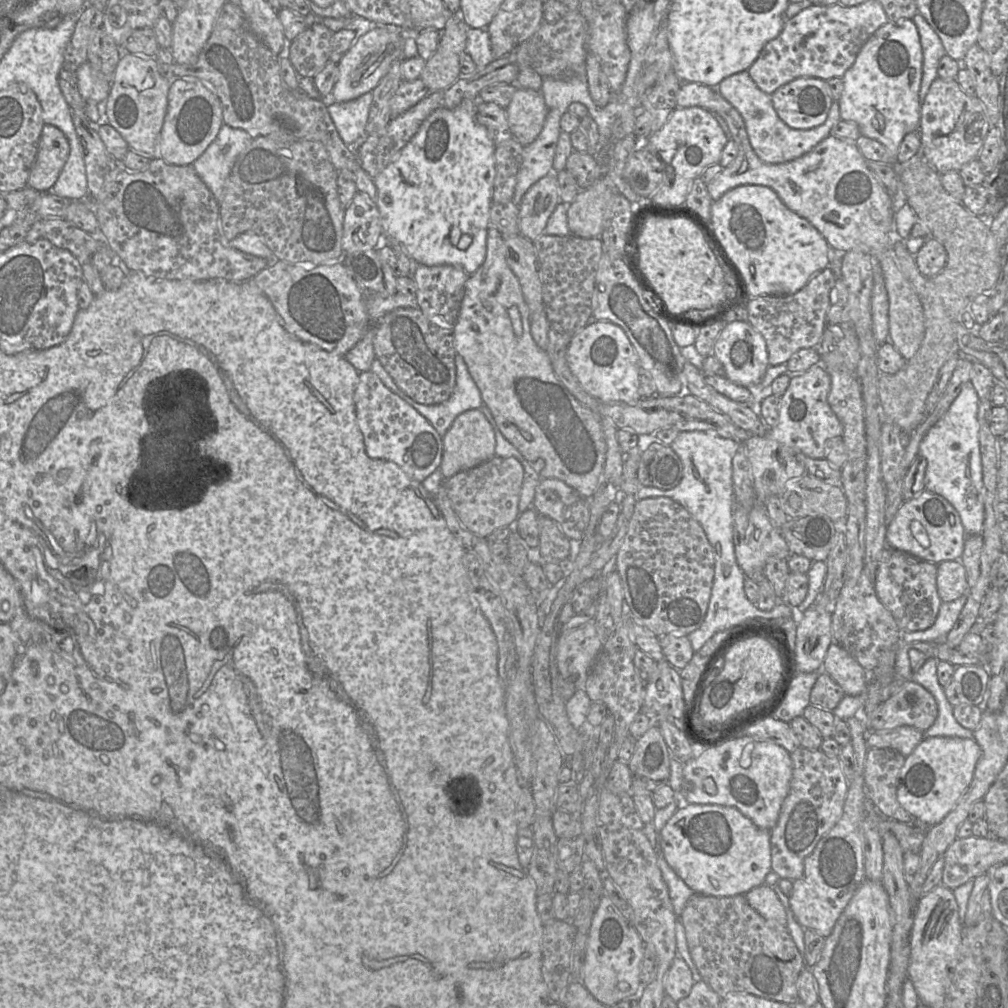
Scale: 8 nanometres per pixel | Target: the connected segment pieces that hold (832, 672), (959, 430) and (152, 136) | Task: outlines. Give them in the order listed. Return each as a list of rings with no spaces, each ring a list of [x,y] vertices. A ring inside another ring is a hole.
[[[835,641],[827,650],[822,671],[841,686],[845,695],[860,695],[868,687],[869,673]]]
[[[970,381],[965,383],[949,410],[929,429],[919,446],[919,456],[923,456],[927,460],[925,490],[947,499],[959,513],[966,533],[970,535],[981,535],[984,523],[985,487],[979,444],[980,425],[977,417],[979,403],[980,399],[973,384]]]
[[[123,52],[111,80],[105,101],[107,122],[128,144],[128,148],[150,159],[159,158],[159,135],[163,126],[171,80],[159,71],[155,57]]]

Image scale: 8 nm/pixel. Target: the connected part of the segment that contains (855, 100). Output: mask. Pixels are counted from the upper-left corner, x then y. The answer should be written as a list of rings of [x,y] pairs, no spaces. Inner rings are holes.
[[[912,19],[889,21],[864,44],[854,64],[842,77],[843,91],[838,100],[842,120],[855,123],[860,134],[879,141],[897,159],[900,144],[910,132],[919,130],[921,103],[919,91],[923,74],[923,53],[920,37]]]

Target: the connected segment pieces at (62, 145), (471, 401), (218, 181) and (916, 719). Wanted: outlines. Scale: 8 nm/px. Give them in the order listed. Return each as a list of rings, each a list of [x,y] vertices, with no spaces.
[[[45,124],[28,177],[28,187],[40,193],[50,191],[68,159],[69,151],[69,142],[63,132],[53,125]]]
[[[456,354],[456,356],[455,356],[455,366],[456,366],[456,384],[455,384],[455,388],[454,388],[453,393],[451,394],[451,396],[450,396],[447,400],[445,400],[445,401],[443,401],[443,402],[441,402],[441,403],[439,403],[439,404],[432,404],[432,405],[421,404],[421,403],[418,403],[418,402],[416,402],[415,400],[413,400],[409,395],[407,395],[407,394],[396,384],[396,382],[394,381],[394,379],[390,376],[390,374],[389,374],[389,373],[386,371],[386,369],[385,369],[385,372],[387,373],[387,375],[389,376],[389,378],[391,378],[391,380],[392,380],[392,381],[395,383],[395,385],[397,386],[397,387],[396,387],[397,390],[405,397],[404,401],[406,401],[410,406],[412,406],[413,408],[415,408],[422,416],[424,416],[424,417],[430,422],[430,424],[436,429],[436,431],[439,433],[439,435],[440,435],[442,438],[445,436],[445,434],[446,434],[447,431],[450,429],[451,425],[453,424],[454,420],[455,420],[460,414],[462,414],[462,413],[464,413],[464,412],[466,412],[466,411],[468,411],[468,410],[479,409],[482,405],[484,405],[484,404],[483,404],[482,397],[481,397],[481,393],[480,393],[477,385],[475,384],[473,378],[471,377],[471,375],[470,375],[470,373],[469,373],[469,371],[468,371],[468,369],[467,369],[467,365],[466,365],[466,363],[465,363],[465,361],[464,361],[464,359],[463,359],[463,357],[460,356],[460,355],[458,355],[458,354]]]
[[[222,124],[215,140],[192,164],[217,201],[221,199],[226,179],[236,159],[251,142],[252,137],[246,131]]]
[[[909,680],[869,714],[863,714],[868,731],[888,731],[899,726],[927,730],[936,720],[934,696],[921,684]]]

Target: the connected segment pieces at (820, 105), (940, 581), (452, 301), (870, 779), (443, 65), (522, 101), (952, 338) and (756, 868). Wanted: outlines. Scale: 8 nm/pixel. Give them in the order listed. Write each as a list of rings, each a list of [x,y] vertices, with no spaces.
[[[815,77],[796,78],[779,87],[771,98],[780,119],[793,129],[811,129],[823,124],[834,101],[827,81]]]
[[[960,560],[937,564],[937,592],[942,602],[956,600],[967,591],[967,573]]]
[[[414,265],[412,278],[416,283],[417,303],[430,322],[443,329],[454,329],[469,276],[460,267],[453,265]]]
[[[869,748],[866,754],[864,768],[864,784],[866,797],[884,817],[904,824],[914,824],[915,818],[907,812],[897,799],[899,776],[905,757],[891,748]]]
[[[458,11],[440,33],[438,47],[420,75],[430,92],[443,90],[461,78],[460,55],[466,48],[467,28]]]
[[[517,88],[505,108],[509,128],[522,146],[531,144],[540,134],[547,116],[541,91]]]
[[[921,151],[906,163],[898,163],[897,173],[901,181],[902,199],[913,209],[918,222],[928,226],[931,237],[938,240],[947,252],[947,262],[944,269],[935,276],[924,276],[918,269],[915,256],[907,249],[905,240],[896,238],[894,228],[895,260],[922,303],[925,333],[918,351],[906,361],[901,370],[895,374],[882,373],[879,375],[878,393],[883,419],[897,424],[907,433],[912,433],[924,420],[926,401],[940,369],[950,358],[958,356],[960,353],[957,336],[954,332],[957,317],[968,309],[976,297],[990,292],[994,288],[1001,270],[1001,256],[996,239],[985,217],[972,214],[966,209],[962,201],[953,198],[944,189],[941,183],[941,174],[927,162]]]
[[[689,804],[678,809],[659,832],[667,864],[696,894],[745,895],[764,884],[771,869],[771,831],[757,827],[731,806]]]

